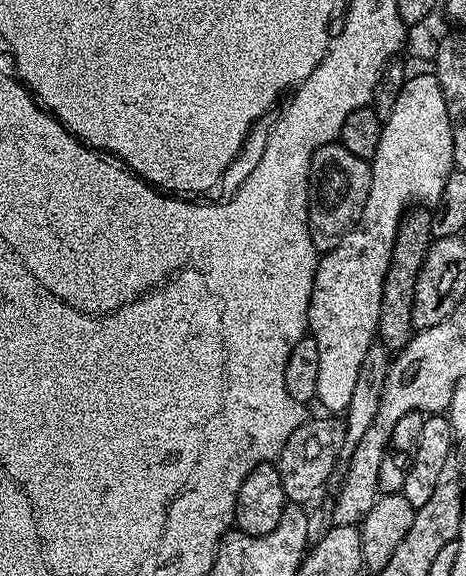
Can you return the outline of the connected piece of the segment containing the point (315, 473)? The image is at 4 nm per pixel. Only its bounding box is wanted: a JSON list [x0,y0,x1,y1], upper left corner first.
[277,418,347,505]

